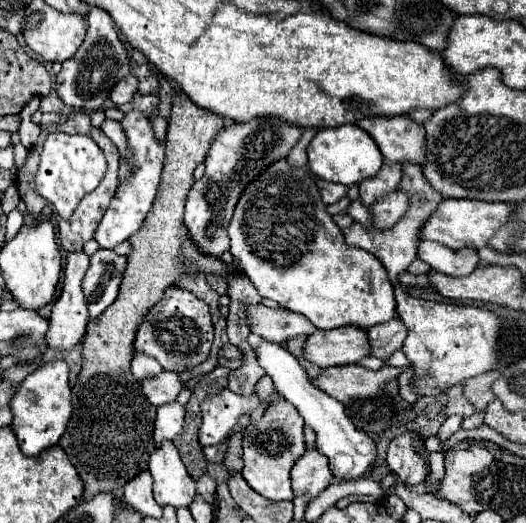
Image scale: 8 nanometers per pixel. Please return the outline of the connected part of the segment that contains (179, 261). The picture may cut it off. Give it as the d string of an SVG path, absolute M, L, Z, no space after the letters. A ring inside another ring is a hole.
M174 92L172 96L172 114L168 120L168 132L166 132L166 160L162 178L158 184L156 200L152 204L150 214L144 220L144 226L130 236L132 252L128 254L128 264L124 270L122 286L118 292L118 298L114 304L110 304L96 320L94 326L88 326L88 332L84 336L84 350L82 350L82 370L78 374L76 386L72 388L72 406L74 406L74 418L70 420L66 434L60 438L62 450L68 454L70 462L76 466L82 482L84 482L84 500L94 498L100 492L114 492L116 488L122 488L126 480L132 480L138 472L148 468L148 456L154 452L154 414L156 408L146 400L142 394L142 386L138 380L130 374L130 362L134 356L134 338L138 332L138 326L142 324L142 318L146 318L146 312L162 298L164 290L168 286L174 286L174 282L184 272L222 272L224 264L218 258L210 258L210 254L202 254L194 242L190 242L186 224L184 224L184 202L188 196L190 186L194 184L192 172L194 168L204 162L204 156L210 148L210 142L218 134L218 130L224 126L226 118L220 114L212 114L208 110L198 108L192 104L192 100L184 92Z

